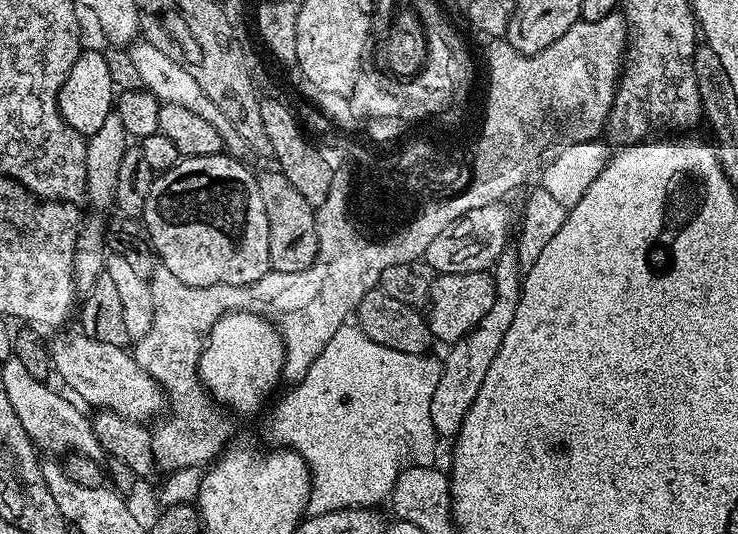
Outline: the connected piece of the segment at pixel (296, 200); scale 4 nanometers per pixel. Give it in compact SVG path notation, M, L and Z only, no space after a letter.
M279 170L259 173L262 206L266 206L266 218L270 226L270 268L273 272L297 272L306 270L314 262L318 254L318 230L316 229L316 214L310 202L298 194L298 189L290 183Z

